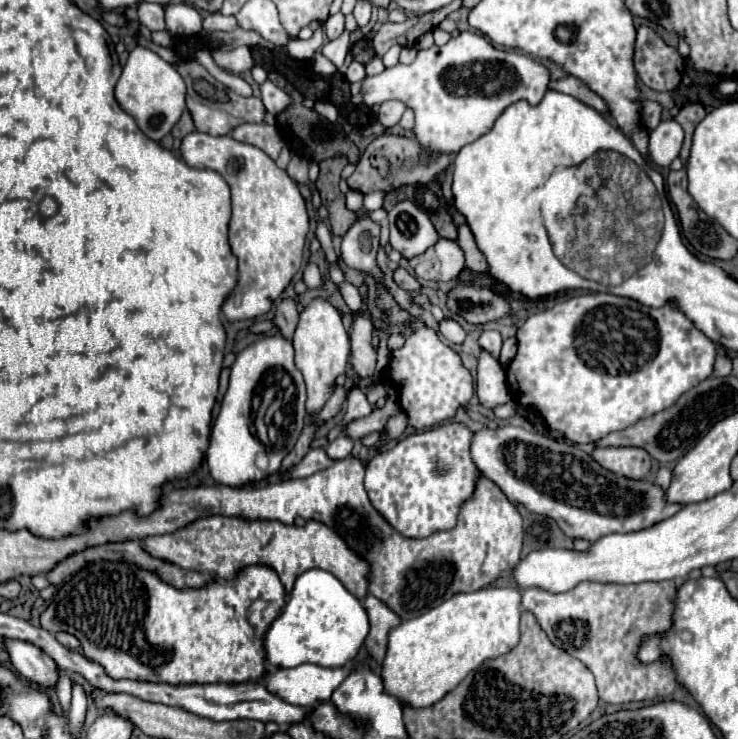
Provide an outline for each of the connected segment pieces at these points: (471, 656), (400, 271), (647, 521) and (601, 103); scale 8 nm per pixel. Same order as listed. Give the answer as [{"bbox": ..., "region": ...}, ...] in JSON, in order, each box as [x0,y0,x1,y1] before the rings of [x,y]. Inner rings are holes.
[{"bbox":[381,586,519,708],"region":[[[493,586],[453,596],[427,614],[403,622],[389,632],[389,646],[381,672],[385,690],[417,708],[439,702],[471,670],[489,658],[509,652],[519,642],[519,616],[519,590]]]},{"bbox":[393,268,421,292],"region":[[[397,268],[393,274],[393,280],[397,282],[397,286],[401,286],[403,290],[409,290],[409,292],[417,292],[421,288],[421,284],[405,268]]]},{"bbox":[471,426,683,542],"region":[[[503,426],[497,430],[487,428],[475,432],[471,456],[481,474],[493,480],[513,504],[523,504],[529,512],[551,516],[559,524],[561,532],[573,540],[583,538],[587,542],[595,542],[611,532],[639,532],[639,528],[651,528],[651,524],[659,524],[659,520],[667,520],[667,516],[673,516],[683,508],[683,504],[667,504],[667,500],[663,500],[665,488],[659,488],[659,484],[653,480],[631,480],[613,474],[601,468],[587,452],[571,444],[553,442],[543,434],[525,430],[521,426]]]},{"bbox":[551,76,609,114],"region":[[[567,76],[563,80],[551,80],[551,90],[559,90],[563,94],[569,94],[569,96],[577,98],[579,102],[595,108],[597,112],[609,114],[609,104],[597,92],[591,92],[591,88],[587,88],[587,84],[583,84],[575,76]]]}]

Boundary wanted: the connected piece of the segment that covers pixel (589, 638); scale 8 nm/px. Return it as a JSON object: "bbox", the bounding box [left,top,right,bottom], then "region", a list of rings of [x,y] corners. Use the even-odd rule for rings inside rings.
{"bbox":[523,580,677,704],"region":[[[673,580],[663,582],[643,582],[643,584],[577,584],[571,592],[551,594],[543,588],[527,588],[523,592],[523,608],[531,610],[539,626],[547,632],[549,640],[563,648],[567,654],[579,658],[595,676],[599,698],[609,704],[625,704],[639,700],[659,700],[669,696],[677,688],[675,670],[667,656],[651,664],[643,664],[637,658],[641,644],[653,634],[665,634],[673,624],[677,586]]]}

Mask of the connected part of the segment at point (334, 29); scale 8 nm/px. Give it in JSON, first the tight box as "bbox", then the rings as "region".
{"bbox":[323,12,345,40],"region":[[[337,12],[335,16],[329,16],[327,22],[323,24],[323,30],[325,30],[325,34],[327,34],[329,40],[339,38],[341,32],[343,32],[343,28],[345,28],[345,26],[343,26],[343,14],[341,14],[341,12]]]}

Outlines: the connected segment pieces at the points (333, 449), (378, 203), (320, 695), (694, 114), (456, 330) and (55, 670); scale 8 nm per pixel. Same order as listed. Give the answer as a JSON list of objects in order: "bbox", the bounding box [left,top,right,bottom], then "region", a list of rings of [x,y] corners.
[{"bbox":[325,434,353,460],"region":[[[339,434],[325,450],[327,450],[327,454],[329,454],[331,458],[341,460],[341,458],[345,458],[345,456],[351,454],[351,450],[353,450],[353,440],[351,440],[349,436],[345,436],[345,434]]]},{"bbox":[363,194,383,211],"region":[[[365,194],[363,196],[363,210],[375,211],[383,206],[383,194]]]},{"bbox":[265,664,353,706],"region":[[[301,664],[297,668],[291,670],[277,670],[271,668],[271,672],[265,678],[267,690],[271,690],[273,694],[277,694],[279,698],[283,698],[289,704],[295,706],[313,706],[315,700],[329,700],[333,690],[351,674],[353,670],[343,666],[343,668],[323,668],[323,666],[315,666],[315,664]]]},{"bbox":[675,102,705,162],"region":[[[687,102],[675,116],[675,120],[681,124],[681,128],[685,130],[685,142],[683,142],[683,148],[681,148],[681,154],[679,158],[683,162],[687,162],[689,158],[689,148],[691,148],[691,136],[693,136],[693,130],[695,126],[703,120],[705,116],[705,108],[701,106],[701,102]]]},{"bbox":[441,320,465,344],"region":[[[443,320],[443,322],[441,322],[441,334],[453,338],[453,340],[455,340],[453,344],[461,344],[463,338],[465,338],[463,326],[461,326],[459,322],[455,322],[455,320]]]},{"bbox":[7,640,61,690],"region":[[[7,640],[7,650],[11,656],[11,664],[29,684],[35,684],[43,690],[57,688],[61,670],[55,660],[51,660],[51,656],[39,652],[35,644],[27,644],[23,640]]]}]

